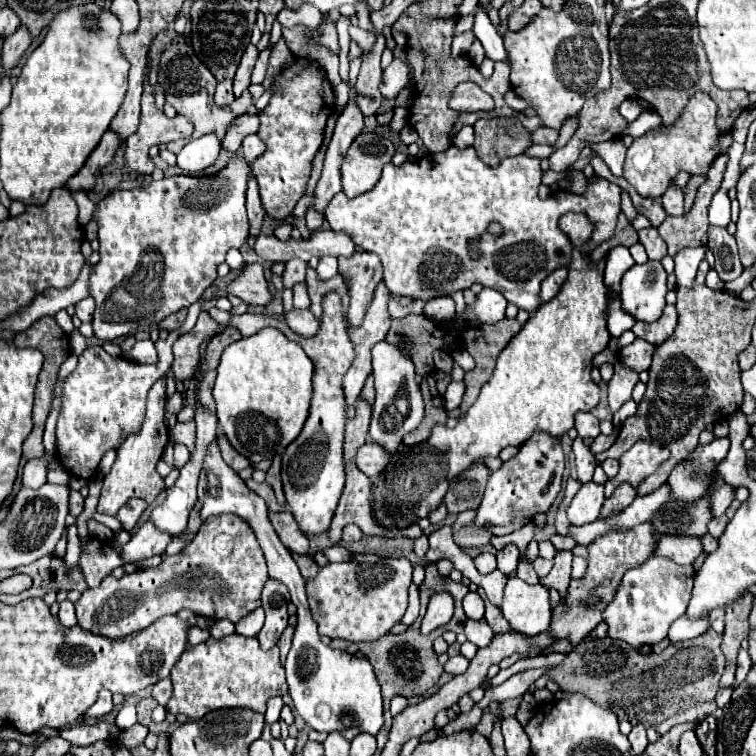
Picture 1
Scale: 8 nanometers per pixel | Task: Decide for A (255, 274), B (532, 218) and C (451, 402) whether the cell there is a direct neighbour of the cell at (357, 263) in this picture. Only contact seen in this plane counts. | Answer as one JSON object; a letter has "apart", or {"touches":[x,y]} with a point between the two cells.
{"A":"apart","B":{"touches":[378,257]},"C":"apart"}

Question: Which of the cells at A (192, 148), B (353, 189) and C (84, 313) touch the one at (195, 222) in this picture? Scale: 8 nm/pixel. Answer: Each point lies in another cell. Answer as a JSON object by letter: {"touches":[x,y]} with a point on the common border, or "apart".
{"A":{"touches":[185,173]},"B":"apart","C":{"touches":[94,307]}}

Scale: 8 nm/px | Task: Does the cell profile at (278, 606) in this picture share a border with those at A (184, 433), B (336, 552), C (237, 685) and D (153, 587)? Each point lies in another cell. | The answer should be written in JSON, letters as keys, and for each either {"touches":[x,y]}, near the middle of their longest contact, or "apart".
{"A":"apart","B":"apart","C":{"touches":[261,647]},"D":{"touches":[261,591]}}

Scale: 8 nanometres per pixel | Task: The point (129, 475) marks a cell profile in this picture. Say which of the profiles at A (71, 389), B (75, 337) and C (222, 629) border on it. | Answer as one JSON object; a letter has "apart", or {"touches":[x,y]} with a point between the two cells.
{"A":{"touches":[144,412]},"B":"apart","C":"apart"}

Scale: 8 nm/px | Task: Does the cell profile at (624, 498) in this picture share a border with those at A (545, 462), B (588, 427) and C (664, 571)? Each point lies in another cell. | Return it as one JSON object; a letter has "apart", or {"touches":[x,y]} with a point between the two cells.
{"A":"apart","B":"apart","C":"apart"}

